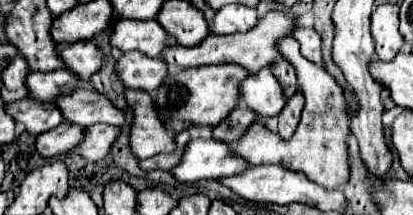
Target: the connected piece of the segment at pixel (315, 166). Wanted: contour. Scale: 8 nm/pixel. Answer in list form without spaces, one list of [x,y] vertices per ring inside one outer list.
[[[292,35],[282,37],[276,43],[278,53],[282,55],[284,61],[288,61],[296,69],[298,85],[302,95],[306,97],[306,107],[302,111],[302,119],[290,139],[282,139],[278,133],[272,133],[266,129],[262,119],[256,119],[248,131],[236,141],[232,147],[232,153],[242,157],[248,165],[280,165],[288,171],[300,171],[304,173],[310,181],[322,185],[324,189],[334,189],[340,183],[348,181],[348,147],[346,147],[346,137],[350,133],[348,127],[348,107],[342,95],[342,87],[324,71],[324,67],[318,67],[304,59],[300,55],[300,47]]]

